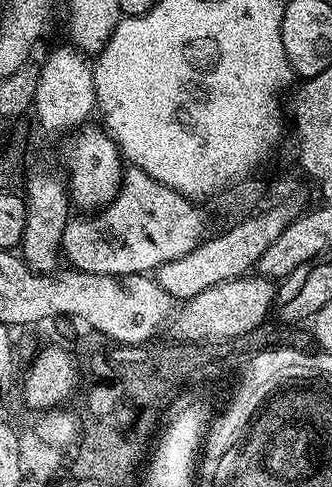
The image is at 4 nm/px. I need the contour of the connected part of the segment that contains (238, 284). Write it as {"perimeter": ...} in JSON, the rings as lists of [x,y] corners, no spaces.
{"perimeter":[[[258,273],[213,285],[213,289],[205,289],[205,293],[197,293],[197,297],[178,304],[173,315],[173,327],[175,323],[175,331],[179,334],[176,336],[185,343],[238,340],[261,326],[272,314],[276,294],[276,284]]]}

